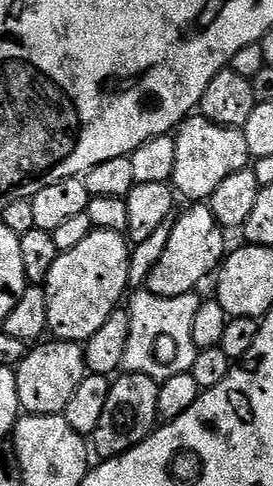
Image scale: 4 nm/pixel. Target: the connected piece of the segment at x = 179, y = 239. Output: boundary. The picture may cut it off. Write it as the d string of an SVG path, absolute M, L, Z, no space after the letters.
M193 206L190 212L173 220L171 238L167 238L167 250L163 250L163 258L151 270L147 281L148 291L159 296L187 295L205 279L214 275L219 261L222 259L221 244L217 239L223 235L222 229L213 219L213 212L207 206Z

